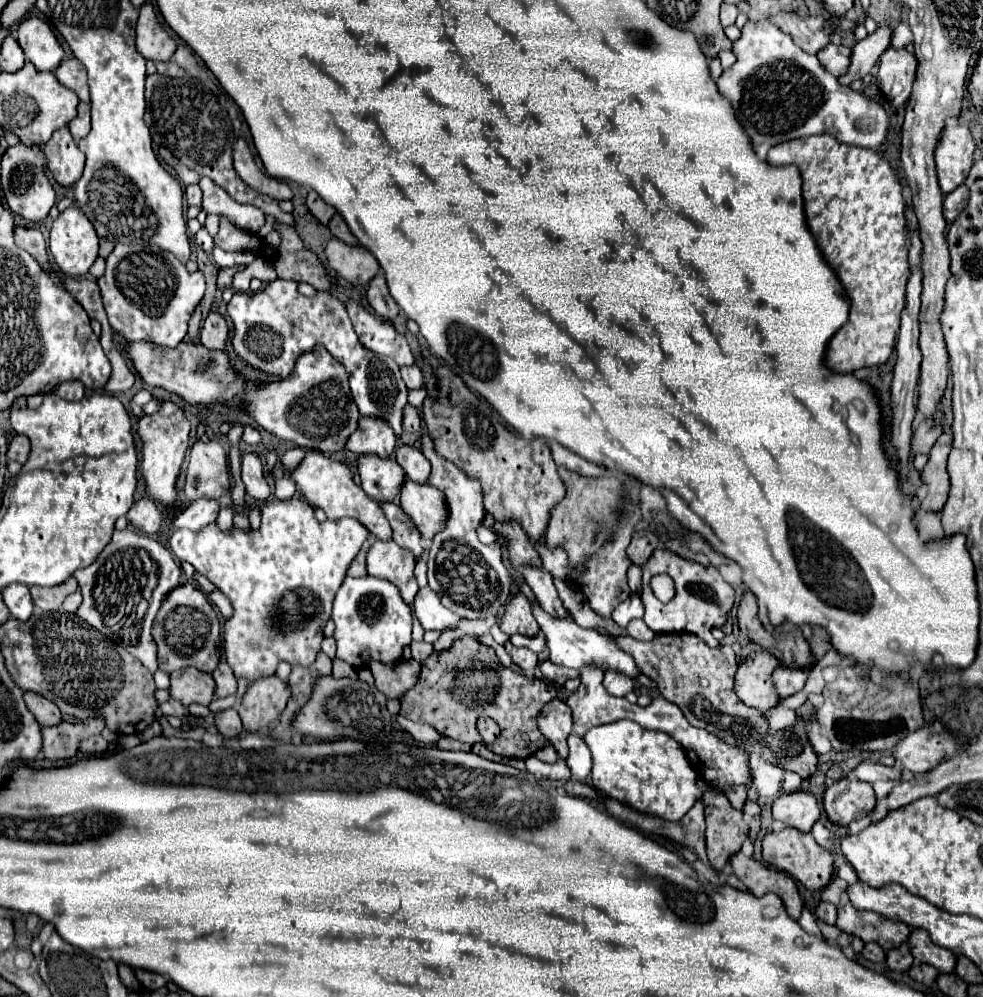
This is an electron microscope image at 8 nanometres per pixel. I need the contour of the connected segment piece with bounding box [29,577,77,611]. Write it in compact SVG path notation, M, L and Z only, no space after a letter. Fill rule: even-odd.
M71 577L65 583L61 583L59 587L29 587L33 603L43 609L43 611L55 611L61 607L63 599L67 595L71 595L73 591L77 591L77 581Z

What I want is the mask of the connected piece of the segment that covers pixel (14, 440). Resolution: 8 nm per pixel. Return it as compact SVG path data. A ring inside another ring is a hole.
M13 435L9 441L9 451L7 457L15 459L19 463L25 463L29 455L29 439L25 435Z

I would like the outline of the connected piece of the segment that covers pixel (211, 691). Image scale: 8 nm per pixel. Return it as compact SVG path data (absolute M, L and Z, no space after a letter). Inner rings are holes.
M193 667L183 671L173 671L169 693L173 699L181 701L185 707L191 703L209 705L215 695L215 681L209 673L203 673Z

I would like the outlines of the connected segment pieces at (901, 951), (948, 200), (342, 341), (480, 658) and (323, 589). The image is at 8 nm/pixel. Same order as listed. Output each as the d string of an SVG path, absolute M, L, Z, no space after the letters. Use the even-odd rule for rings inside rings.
M903 943L903 945L899 945L897 949L887 951L887 965L889 965L889 969L893 969L893 971L901 971L901 973L909 971L911 965L913 965L913 955L911 955L911 951L909 951L909 945Z
M957 187L955 191L947 193L943 199L943 217L947 223L953 223L955 217L963 211L963 207L967 205L967 187Z
M275 279L265 283L257 293L233 293L227 311L233 323L235 353L247 365L283 379L293 371L301 353L313 351L315 345L321 343L335 361L345 367L359 413L385 419L391 423L393 431L401 435L407 385L399 375L399 365L393 359L379 359L373 351L361 345L344 304L331 293L319 291L315 297L303 297L299 295L298 282Z
M465 635L457 639L449 649L433 651L423 661L417 685L399 699L399 715L411 721L427 723L435 727L443 737L451 737L463 743L479 743L481 735L477 731L477 719L491 717L501 727L501 735L487 747L503 757L527 759L537 749L549 745L537 729L537 715L541 707L555 697L557 689L553 687L553 683L543 679L529 679L519 671L503 667L501 663L497 663L493 647L487 647L475 637Z
M273 497L261 509L261 531L243 533L235 527L231 533L223 533L215 523L211 523L211 527L203 527L203 531L175 531L169 539L171 551L179 561L191 563L197 573L205 575L231 599L235 613L225 621L225 657L233 673L245 677L249 683L273 675L281 659L305 667L315 661L315 655L321 649L323 627L331 615L333 597L359 547L369 539L369 531L349 517L319 523L313 507L301 499L279 501Z

